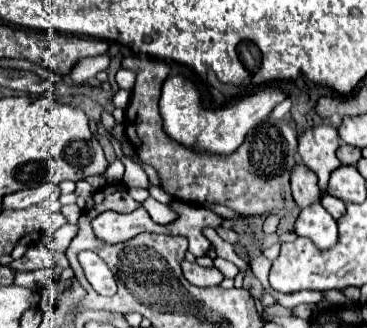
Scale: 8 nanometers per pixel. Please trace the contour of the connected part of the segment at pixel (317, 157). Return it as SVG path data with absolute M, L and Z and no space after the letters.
M321 124L307 128L299 134L299 156L303 164L317 174L319 188L327 188L331 172L341 166L341 162L335 156L337 148L339 136L333 126Z

